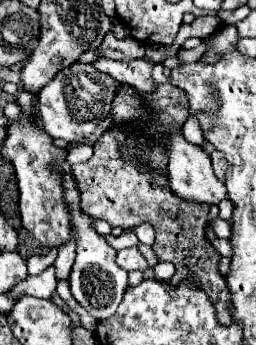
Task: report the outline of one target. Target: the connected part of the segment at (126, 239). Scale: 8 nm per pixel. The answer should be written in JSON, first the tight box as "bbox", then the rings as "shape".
{"bbox":[106,232,138,250],"shape":[[[124,232],[124,234],[118,236],[118,238],[106,236],[106,240],[108,240],[108,244],[112,244],[116,250],[130,248],[130,246],[138,246],[138,238],[136,238],[136,234],[132,234],[132,232]]]}

